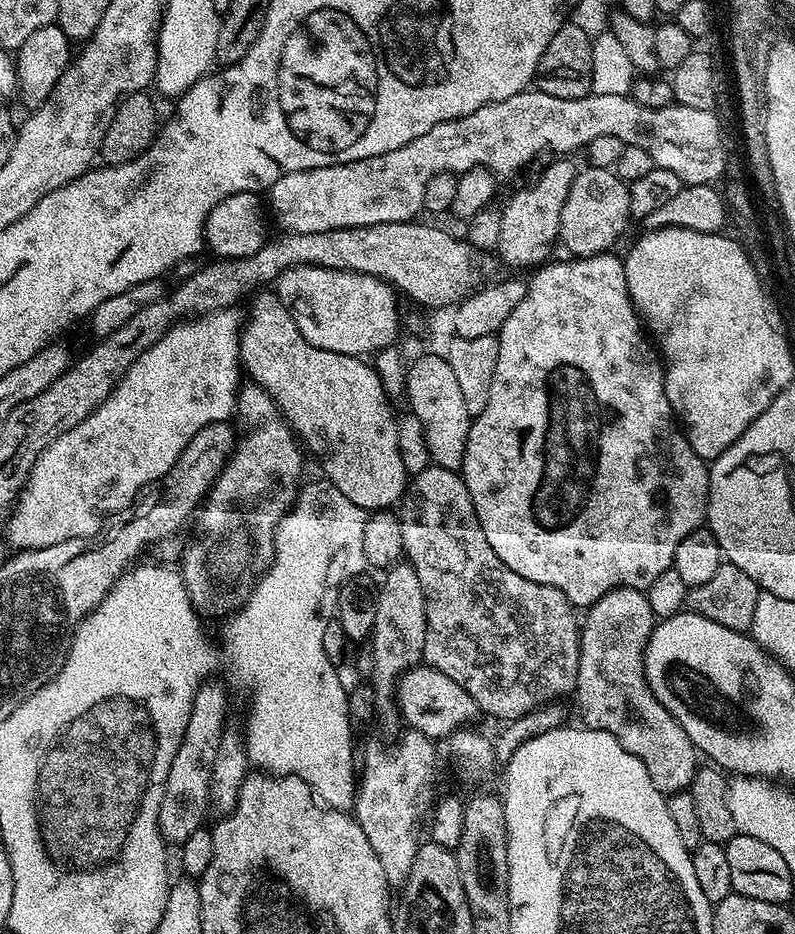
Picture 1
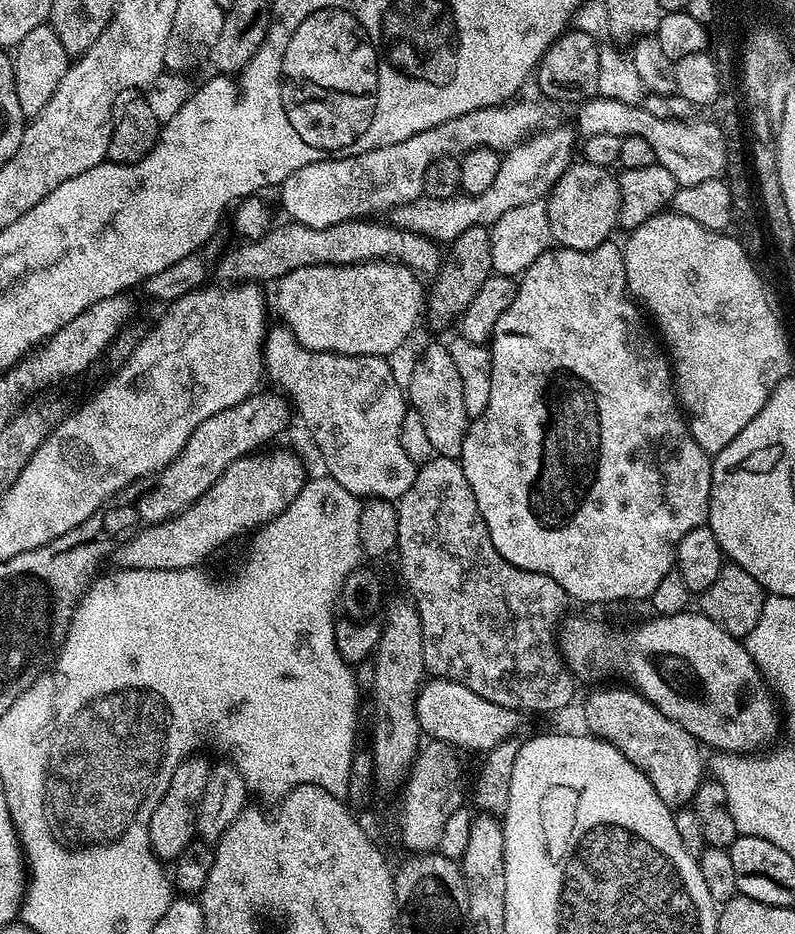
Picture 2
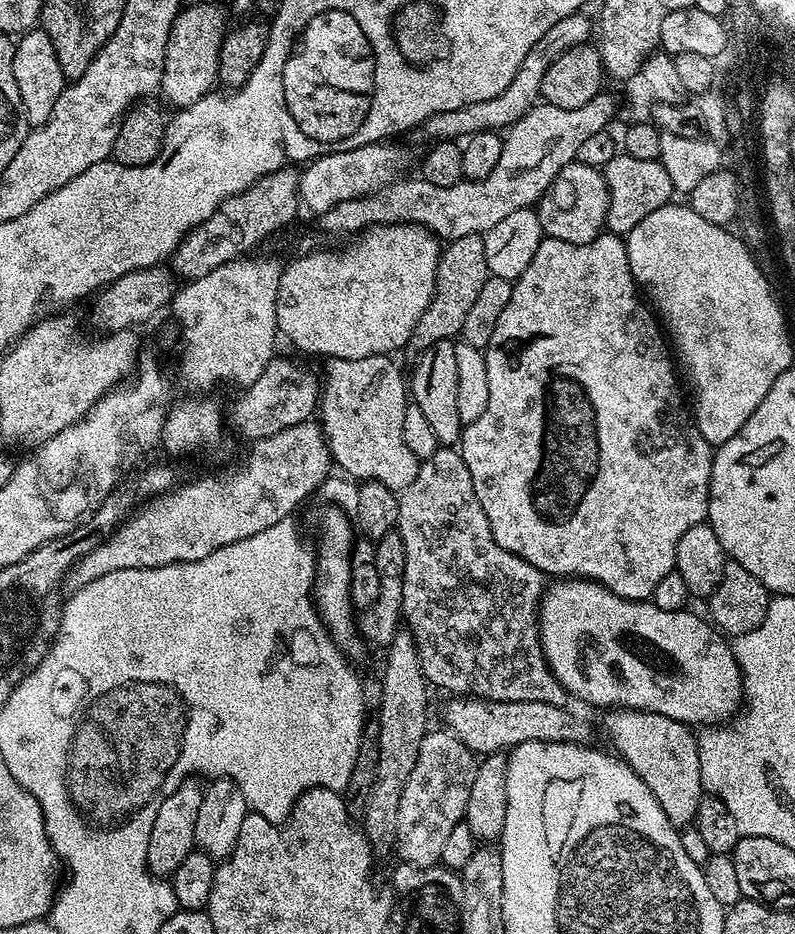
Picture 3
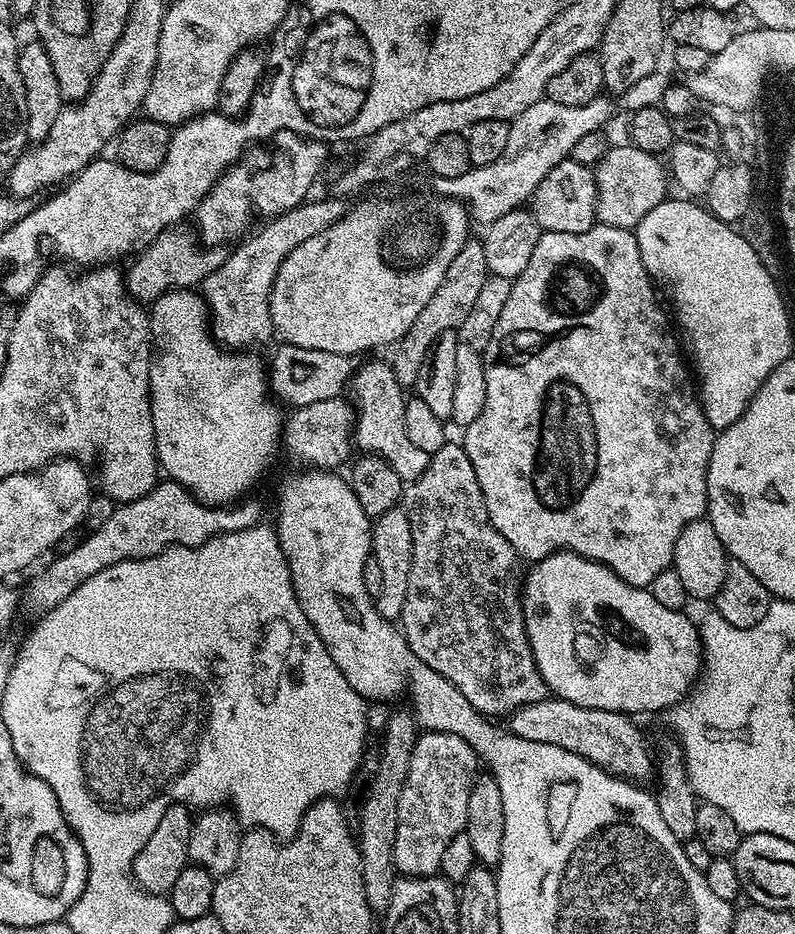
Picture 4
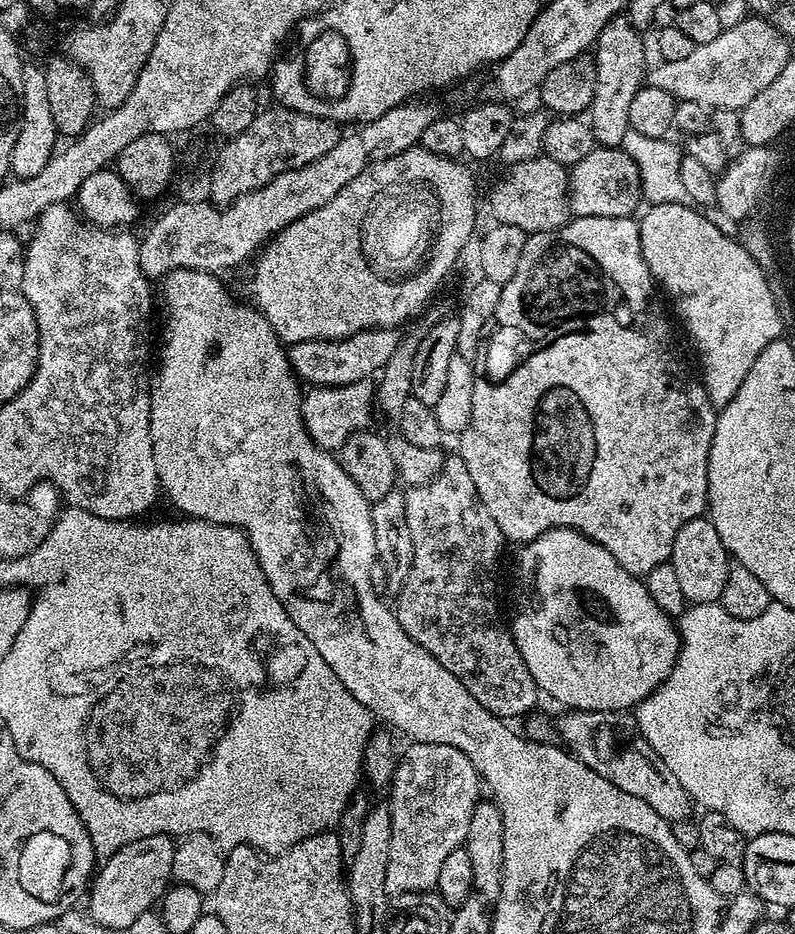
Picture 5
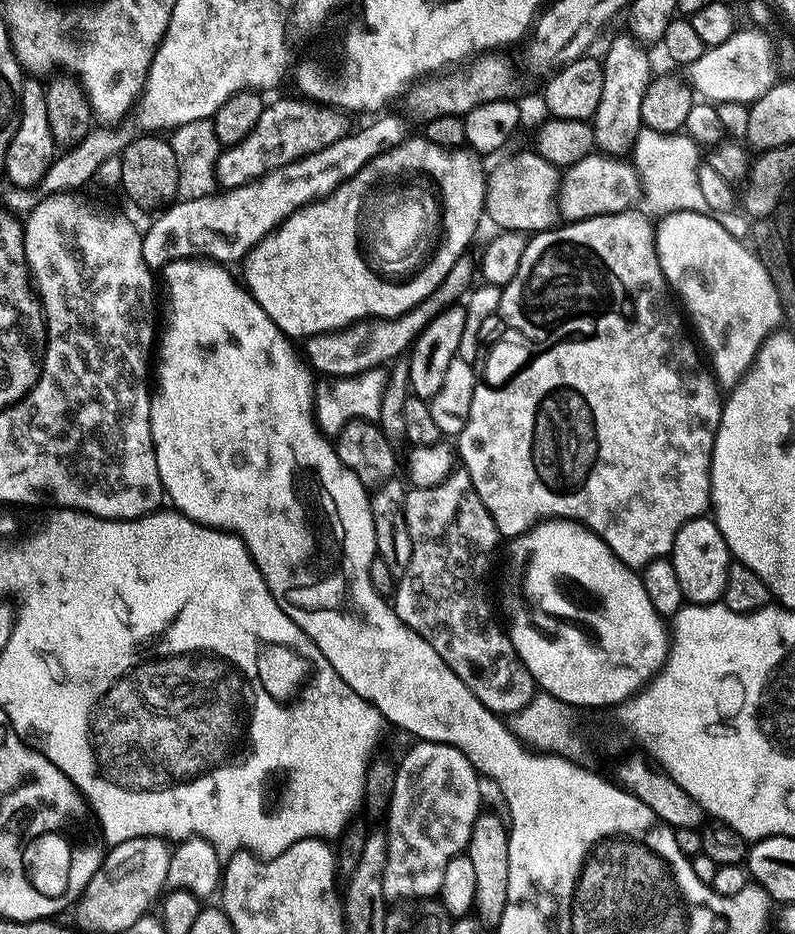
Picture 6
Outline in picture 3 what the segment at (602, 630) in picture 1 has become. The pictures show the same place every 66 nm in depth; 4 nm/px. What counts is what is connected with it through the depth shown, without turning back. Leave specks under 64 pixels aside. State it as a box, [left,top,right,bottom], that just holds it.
[604,708,706,829]

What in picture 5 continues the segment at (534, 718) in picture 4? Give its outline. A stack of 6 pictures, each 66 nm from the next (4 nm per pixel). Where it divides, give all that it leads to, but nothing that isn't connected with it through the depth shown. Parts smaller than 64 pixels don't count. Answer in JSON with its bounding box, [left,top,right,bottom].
[556,710,694,822]

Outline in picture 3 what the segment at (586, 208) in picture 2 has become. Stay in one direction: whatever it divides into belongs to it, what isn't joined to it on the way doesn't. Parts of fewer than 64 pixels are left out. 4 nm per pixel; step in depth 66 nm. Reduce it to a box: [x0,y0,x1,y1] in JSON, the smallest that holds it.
[535,162,608,244]

